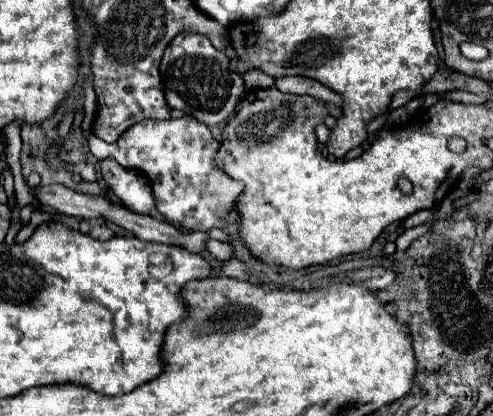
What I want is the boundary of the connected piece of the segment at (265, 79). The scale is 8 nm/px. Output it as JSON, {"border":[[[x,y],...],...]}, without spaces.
{"border":[[[251,69],[242,74],[247,89],[257,90],[273,86],[273,77],[259,69]]]}

